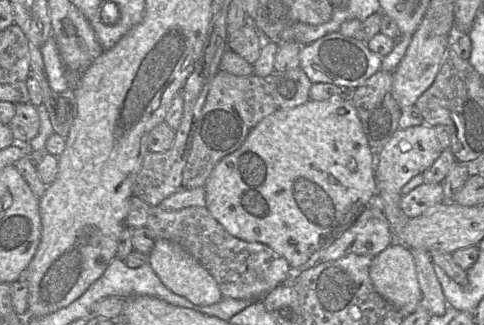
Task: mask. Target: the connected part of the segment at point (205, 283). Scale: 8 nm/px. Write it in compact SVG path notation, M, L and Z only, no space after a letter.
M166 239L157 240L148 258L154 272L166 288L174 294L199 306L209 306L222 299L223 295L214 277L177 243Z

